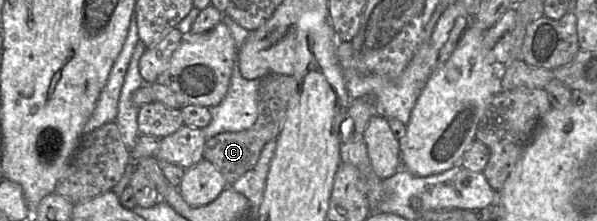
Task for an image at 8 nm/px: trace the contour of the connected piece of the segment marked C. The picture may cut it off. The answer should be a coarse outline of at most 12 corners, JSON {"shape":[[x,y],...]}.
{"shape":[[260,79],[256,122],[207,139],[203,158],[231,186],[284,127],[296,80]]}

